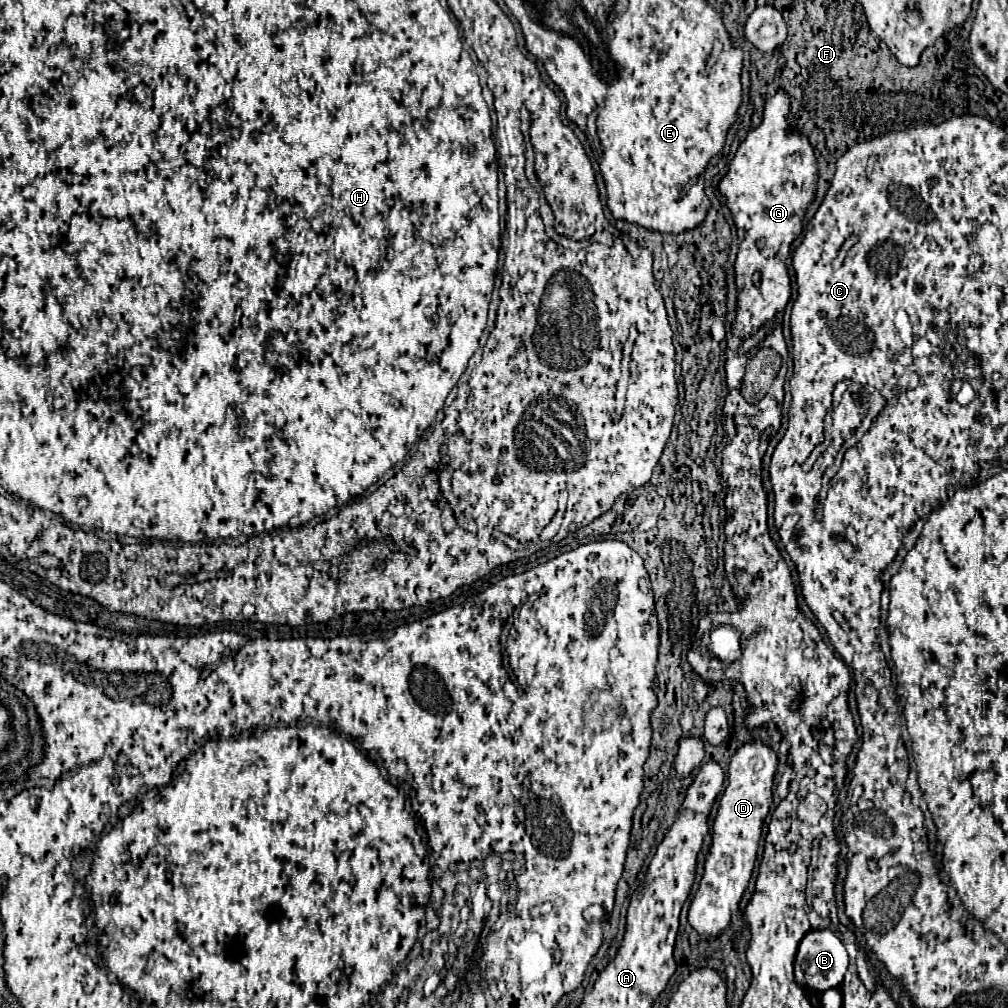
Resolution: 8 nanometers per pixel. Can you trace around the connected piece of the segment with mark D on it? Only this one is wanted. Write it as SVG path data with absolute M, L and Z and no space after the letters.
M762 742L744 744L730 760L728 786L720 798L720 806L714 818L712 844L704 862L704 874L688 908L688 924L700 934L702 940L712 940L722 934L722 930L730 924L732 912L738 908L738 902L748 886L756 864L762 824L772 804L772 782L776 766L776 754Z

